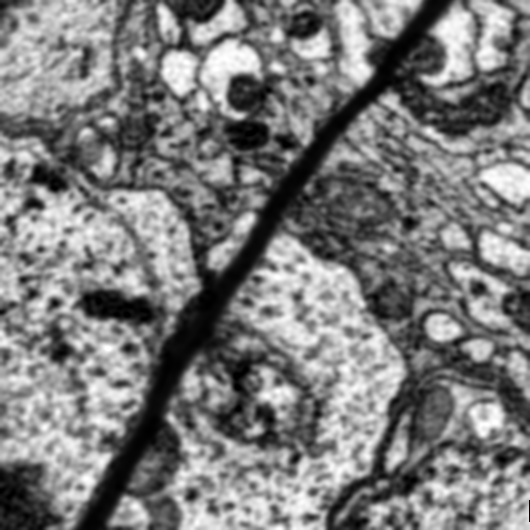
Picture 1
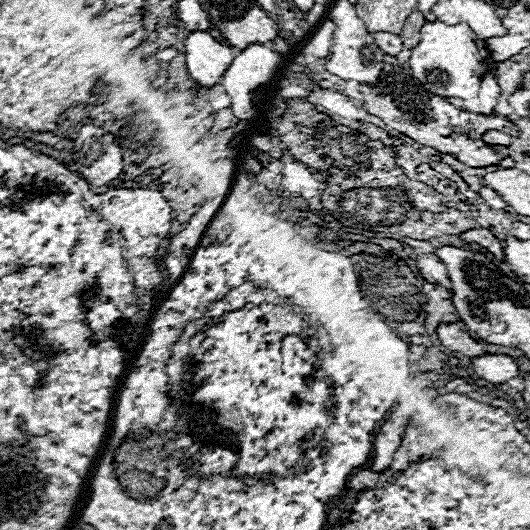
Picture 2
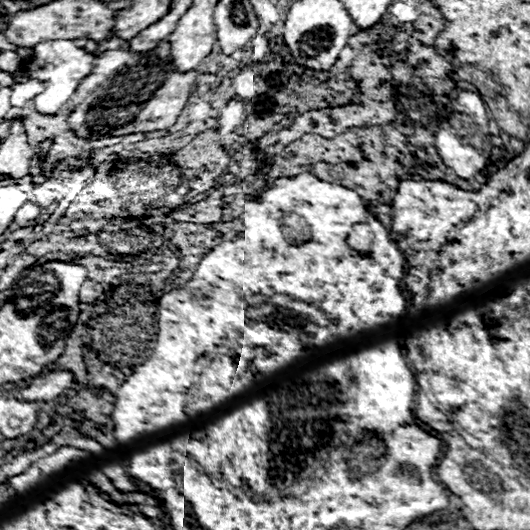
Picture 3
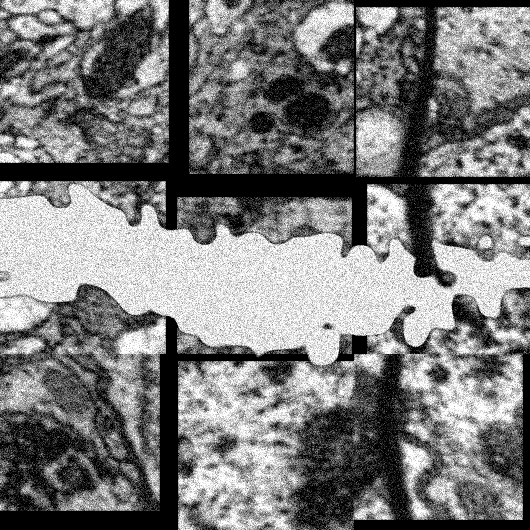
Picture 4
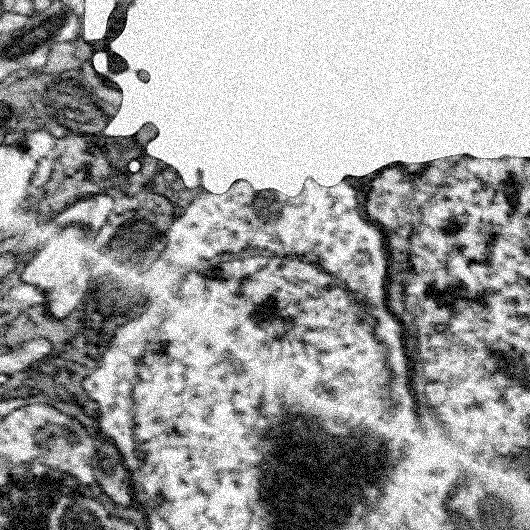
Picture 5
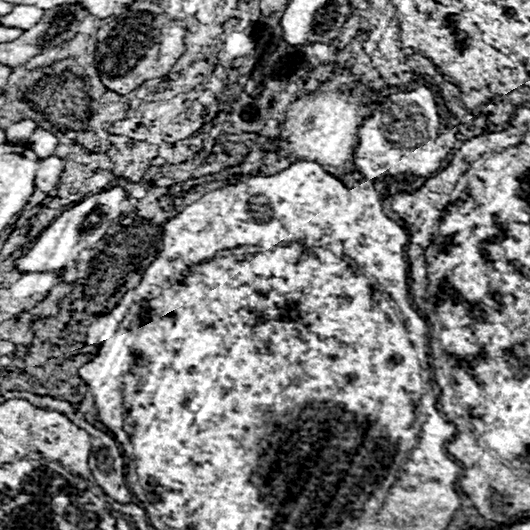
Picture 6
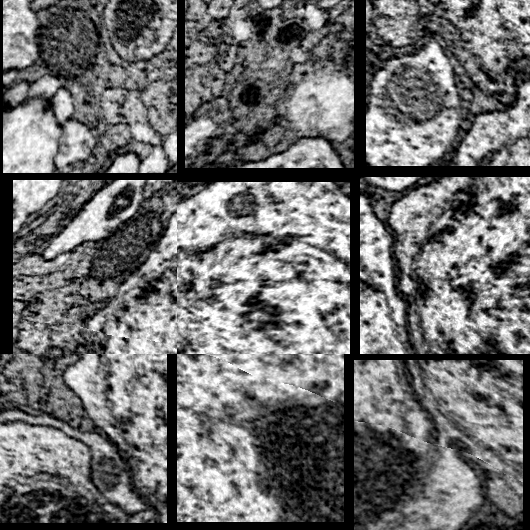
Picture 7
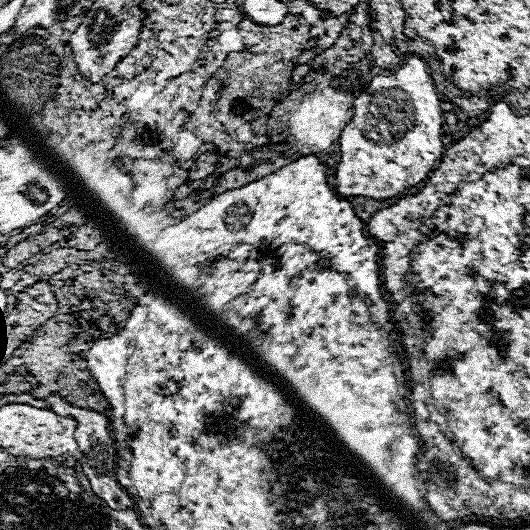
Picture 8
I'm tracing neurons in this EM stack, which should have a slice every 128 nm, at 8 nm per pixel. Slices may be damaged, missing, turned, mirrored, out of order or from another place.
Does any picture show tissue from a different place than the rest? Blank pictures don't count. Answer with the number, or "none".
none

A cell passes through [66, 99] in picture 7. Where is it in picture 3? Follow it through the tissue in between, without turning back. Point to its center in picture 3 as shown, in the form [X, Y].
[11, 160]

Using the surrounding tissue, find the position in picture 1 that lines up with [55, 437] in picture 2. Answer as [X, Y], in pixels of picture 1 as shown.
[61, 447]

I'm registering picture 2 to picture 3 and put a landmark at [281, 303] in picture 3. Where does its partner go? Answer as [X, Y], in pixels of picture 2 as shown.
[242, 277]

